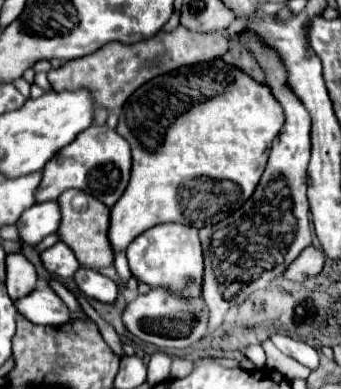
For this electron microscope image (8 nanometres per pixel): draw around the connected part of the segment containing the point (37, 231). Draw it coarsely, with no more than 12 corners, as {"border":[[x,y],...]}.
{"border":[[57,200],[39,202],[19,218],[21,242],[37,246],[57,232]]}

